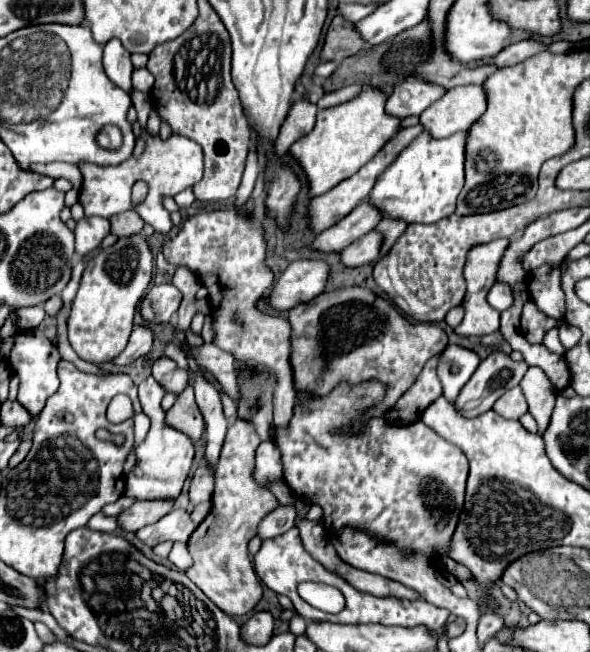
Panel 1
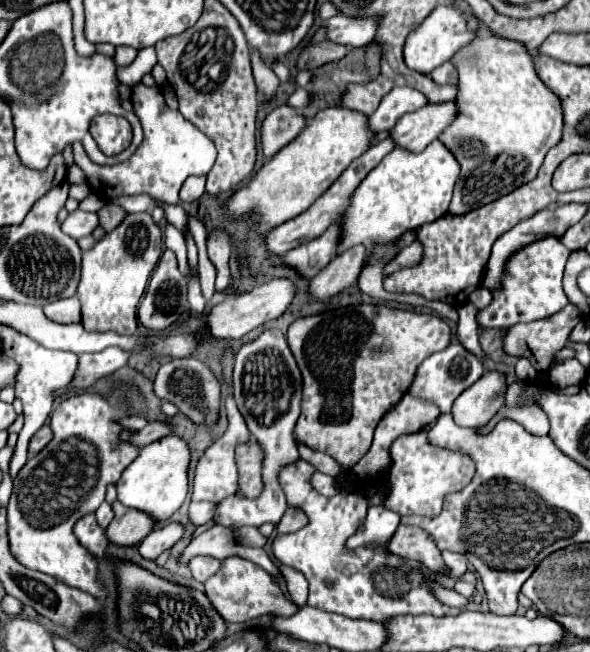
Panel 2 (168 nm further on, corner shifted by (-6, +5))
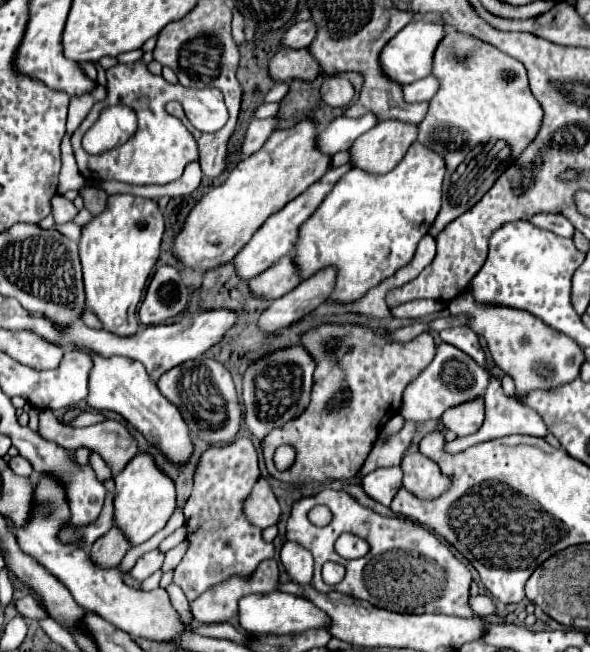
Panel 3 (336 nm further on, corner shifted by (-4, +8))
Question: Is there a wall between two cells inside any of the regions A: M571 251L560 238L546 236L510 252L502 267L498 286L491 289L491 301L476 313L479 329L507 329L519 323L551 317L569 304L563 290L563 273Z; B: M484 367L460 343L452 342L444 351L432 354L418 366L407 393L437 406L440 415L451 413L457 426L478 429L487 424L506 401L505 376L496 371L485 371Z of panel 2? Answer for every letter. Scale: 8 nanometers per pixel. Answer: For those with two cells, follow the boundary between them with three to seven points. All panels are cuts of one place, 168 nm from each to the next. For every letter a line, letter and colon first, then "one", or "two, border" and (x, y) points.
A: one
B: two, border (485, 371), (452, 403), (451, 412)

